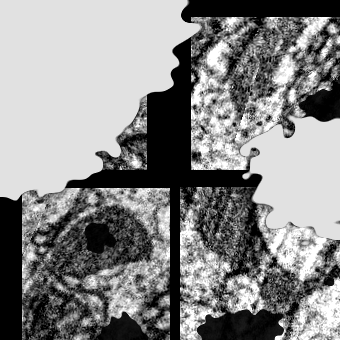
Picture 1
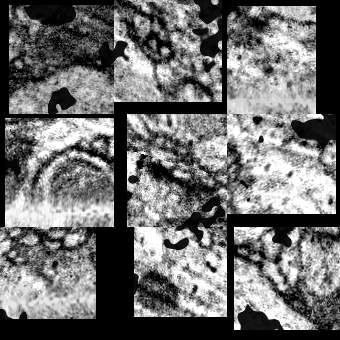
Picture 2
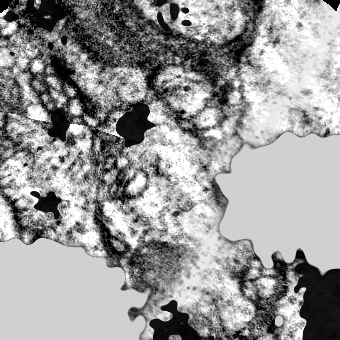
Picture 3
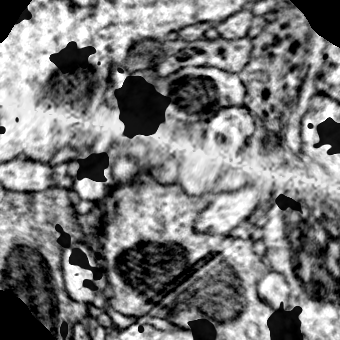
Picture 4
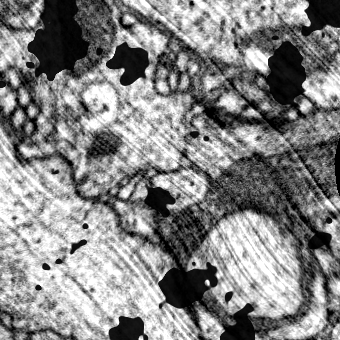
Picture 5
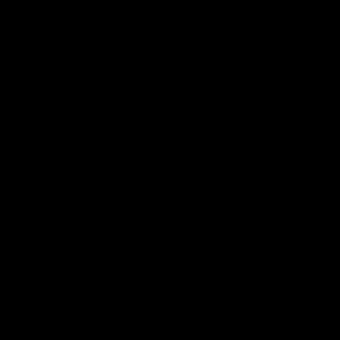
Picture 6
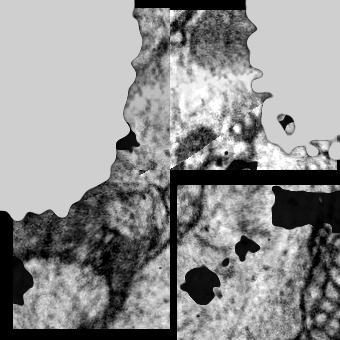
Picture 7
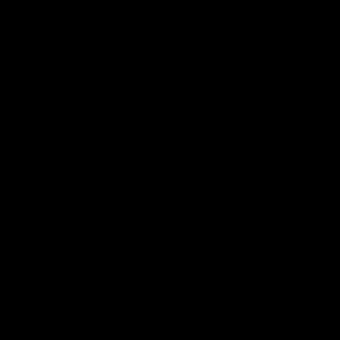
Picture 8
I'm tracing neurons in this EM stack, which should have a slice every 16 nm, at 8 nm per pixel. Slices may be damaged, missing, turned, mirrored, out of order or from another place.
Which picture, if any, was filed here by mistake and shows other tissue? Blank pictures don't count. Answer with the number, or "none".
4

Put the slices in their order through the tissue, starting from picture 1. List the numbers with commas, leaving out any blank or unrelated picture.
1, 5, 3, 7, 2

